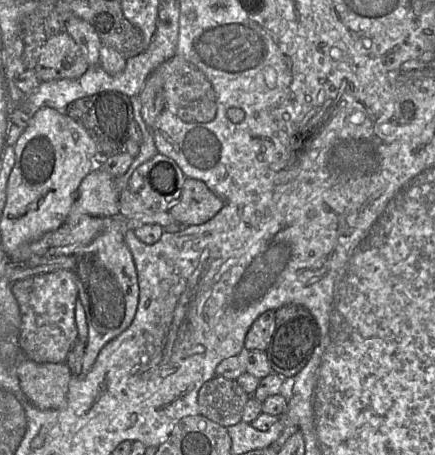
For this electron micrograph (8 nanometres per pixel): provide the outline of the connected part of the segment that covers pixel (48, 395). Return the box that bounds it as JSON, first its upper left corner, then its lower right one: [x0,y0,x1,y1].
[17,359,72,410]

